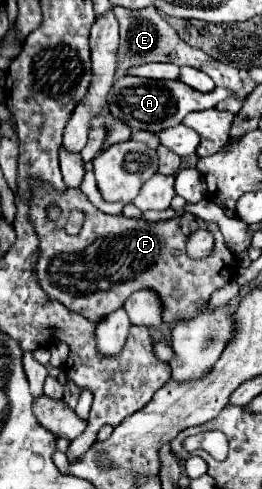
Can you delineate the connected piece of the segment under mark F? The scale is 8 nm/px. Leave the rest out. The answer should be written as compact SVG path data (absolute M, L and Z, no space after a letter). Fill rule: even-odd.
M68 188L66 198L38 190L38 194L34 194L34 222L38 222L40 238L40 256L36 264L40 286L50 298L88 320L104 318L118 310L132 292L150 288L160 296L162 320L170 324L194 314L194 310L198 310L202 302L208 302L210 294L230 282L236 272L236 256L226 248L216 222L206 222L216 238L216 250L204 260L188 260L186 256L186 240L194 230L194 220L184 220L182 216L174 220L146 222L142 218L130 220L124 214L110 216L92 206L80 190ZM50 204L62 208L62 214L54 220L46 214ZM70 210L82 210L86 214L84 228L76 236L70 236L64 230Z

